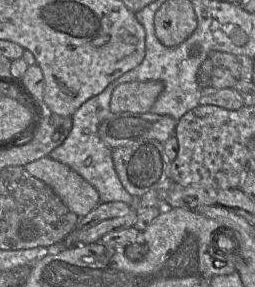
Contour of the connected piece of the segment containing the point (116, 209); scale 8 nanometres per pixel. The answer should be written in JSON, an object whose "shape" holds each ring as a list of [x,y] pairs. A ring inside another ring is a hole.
{"shape":[[[100,202],[99,205],[87,215],[80,217],[75,228],[62,241],[62,246],[75,246],[78,244],[78,235],[96,224],[115,217],[127,214],[131,206],[124,202]]]}

